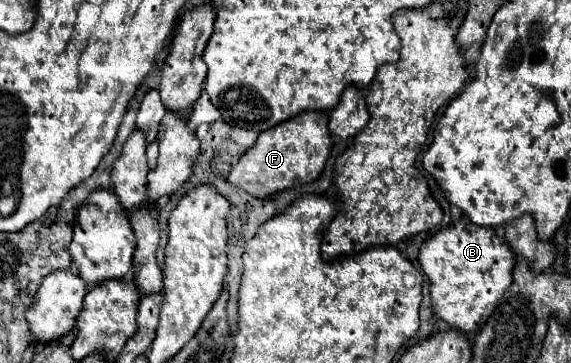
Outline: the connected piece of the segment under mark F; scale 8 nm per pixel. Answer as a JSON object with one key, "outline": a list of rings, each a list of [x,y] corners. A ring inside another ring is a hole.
{"outline":[[[303,111],[263,133],[259,133],[257,143],[243,153],[243,157],[233,165],[227,181],[239,185],[255,197],[269,197],[277,191],[299,187],[315,181],[325,161],[331,155],[331,133],[327,129],[325,111]]]}

